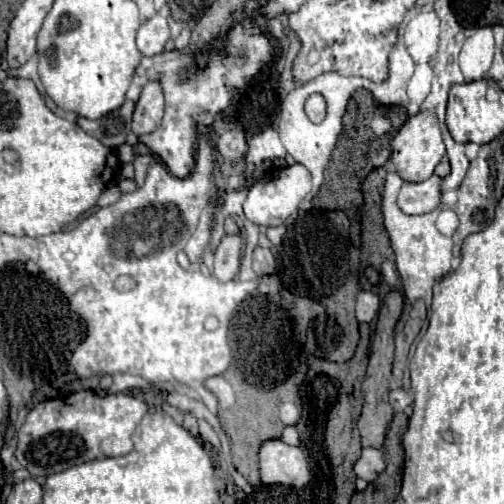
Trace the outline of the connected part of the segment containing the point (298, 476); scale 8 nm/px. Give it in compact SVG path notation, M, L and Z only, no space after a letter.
M266 440L260 446L260 476L264 484L304 488L310 482L308 456L302 448L282 440Z

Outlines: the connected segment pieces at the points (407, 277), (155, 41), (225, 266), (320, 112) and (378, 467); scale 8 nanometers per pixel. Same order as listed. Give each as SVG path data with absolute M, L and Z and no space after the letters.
M390 172L386 176L386 186L382 194L382 214L384 214L384 226L390 234L392 249L396 252L396 266L398 274L404 284L404 294L410 302L414 300L424 300L426 306L430 306L432 300L432 286L438 278L442 278L446 272L450 272L450 260L452 260L452 238L444 236L436 228L436 216L438 210L422 214L422 216L408 216L396 206L396 196L404 180L396 174Z
M164 6L164 8L160 8L156 12L156 16L148 18L140 26L138 36L136 36L136 44L138 44L138 50L144 56L154 56L154 54L162 52L164 46L166 46L166 42L170 40L168 16L170 16L170 10L168 10L168 6Z
M226 234L214 254L214 276L220 282L232 280L238 274L240 254L242 254L242 238L238 234L236 236Z
M312 94L312 96L306 100L304 108L306 108L306 116L308 116L312 122L322 122L324 116L326 116L326 102L324 102L324 98L322 98L320 94Z
M362 448L362 456L356 460L352 470L356 472L358 478L362 478L366 482L374 482L384 468L386 468L386 462L384 462L384 456L380 450Z

